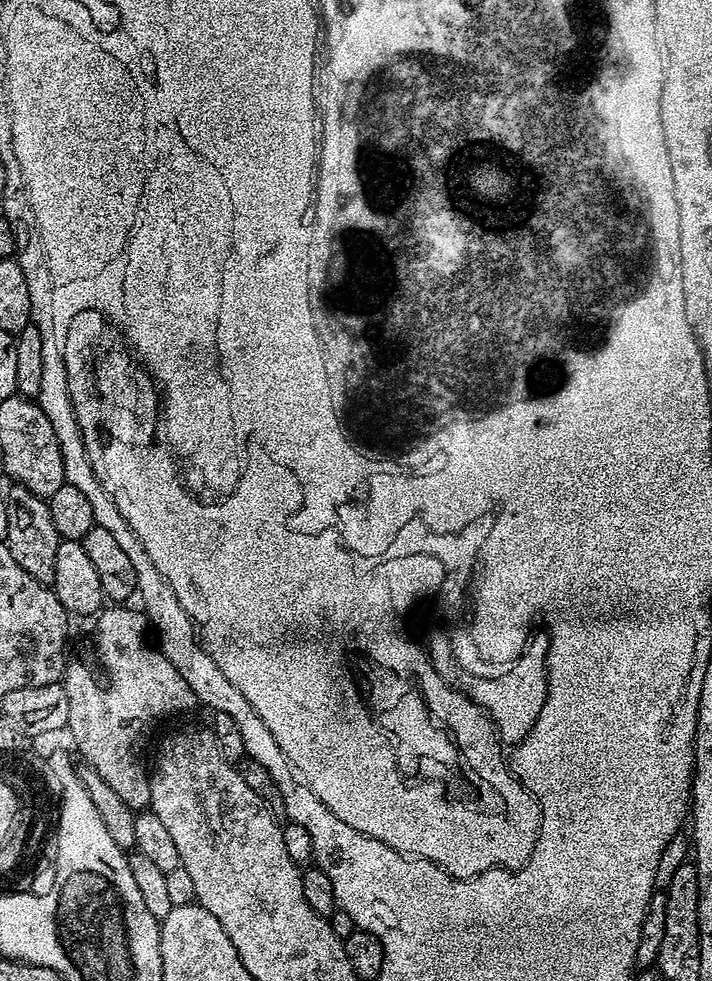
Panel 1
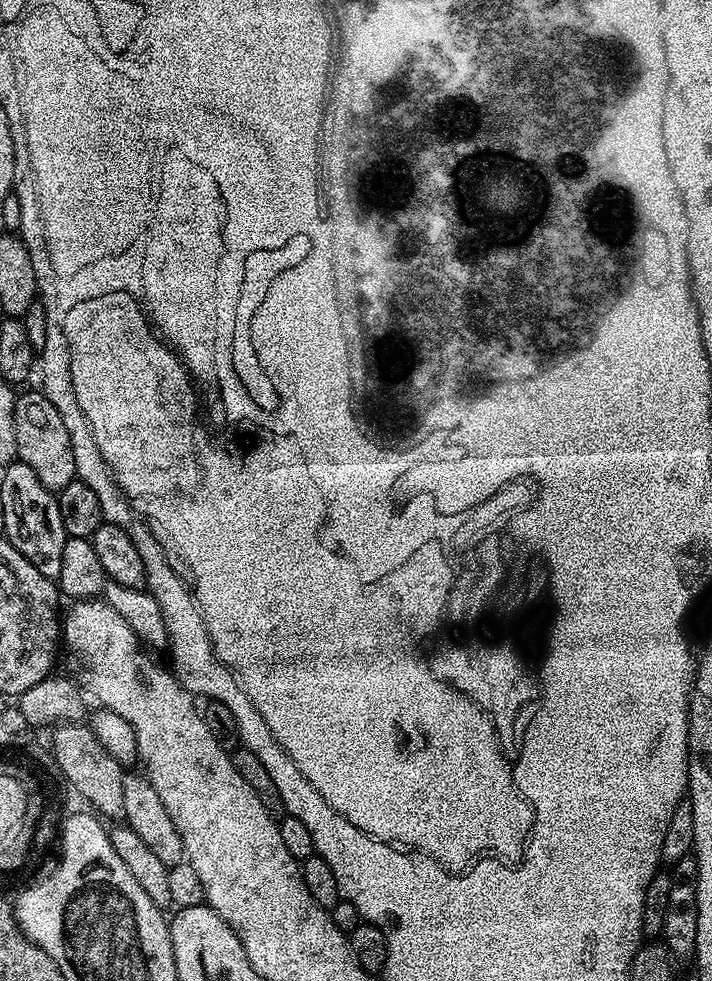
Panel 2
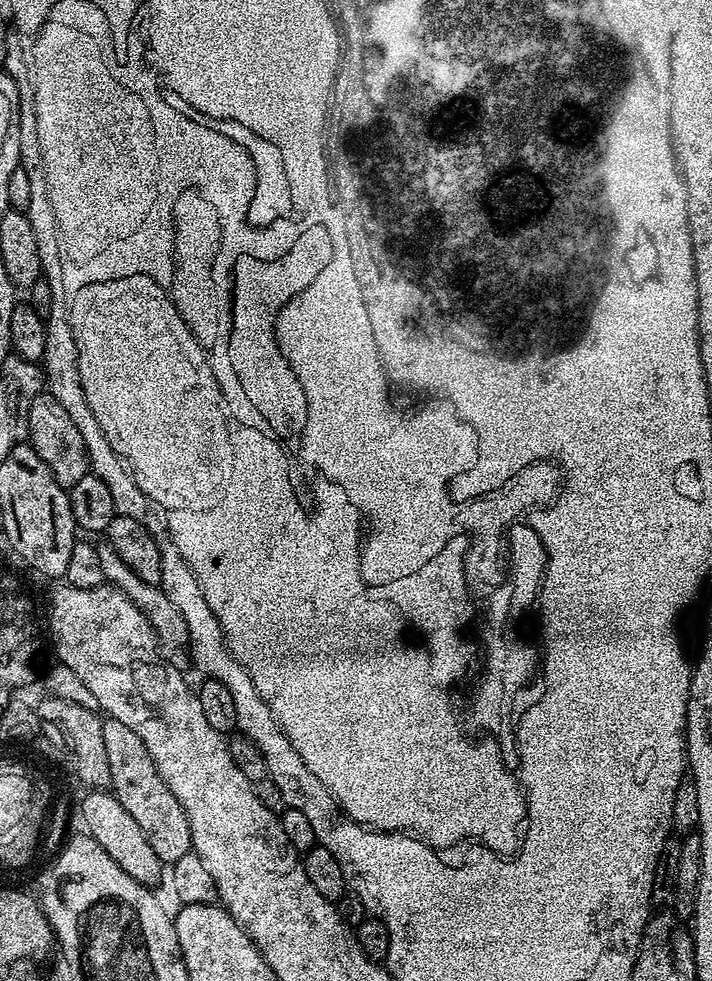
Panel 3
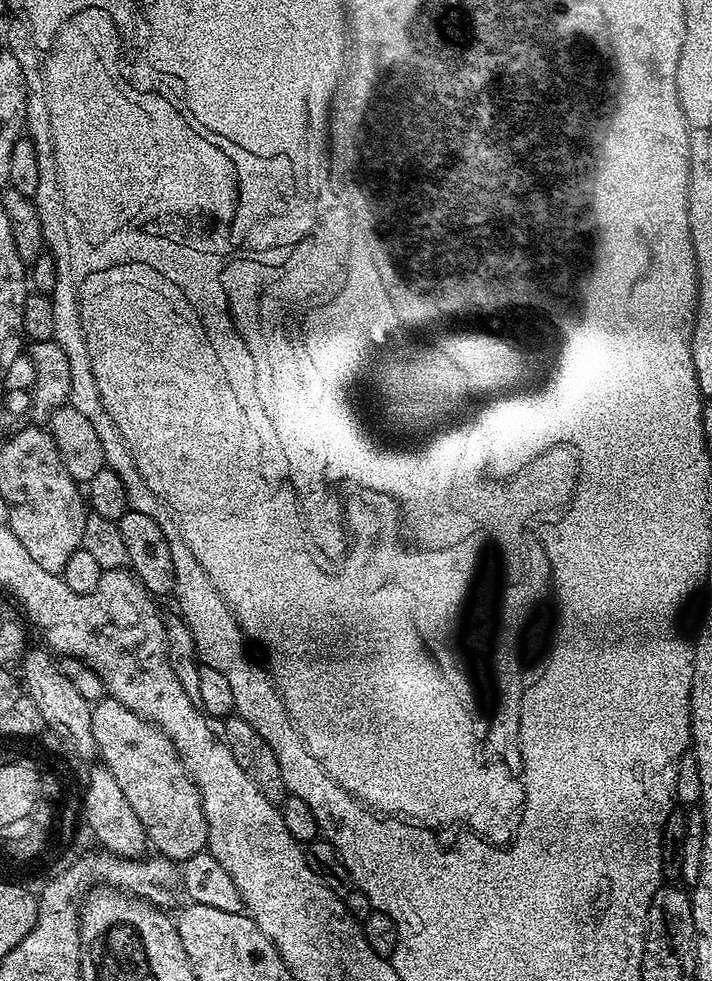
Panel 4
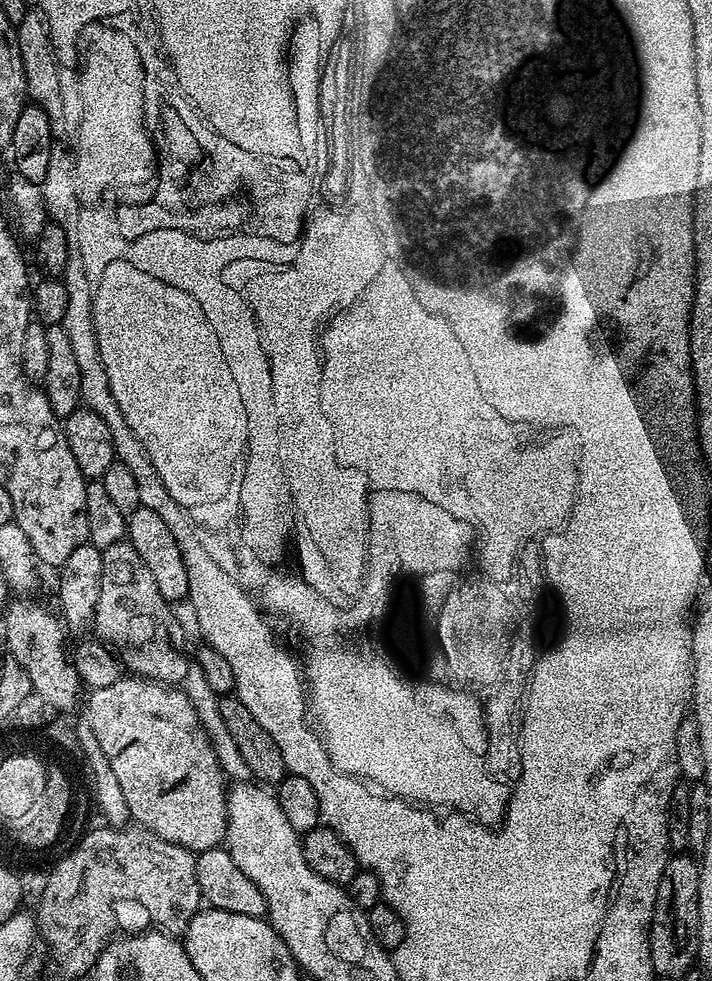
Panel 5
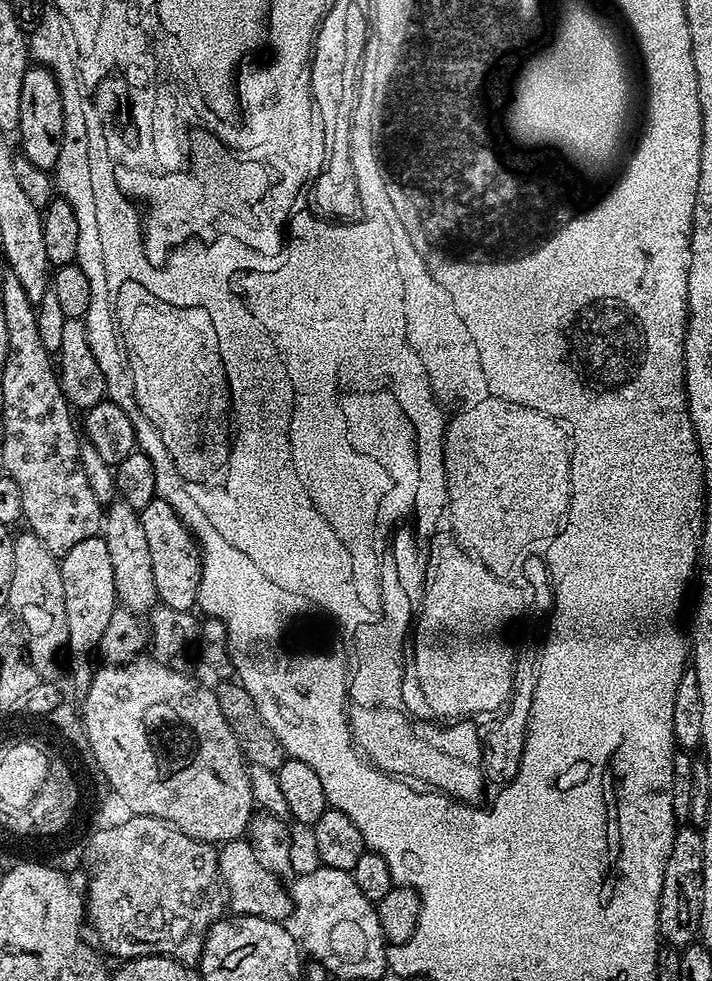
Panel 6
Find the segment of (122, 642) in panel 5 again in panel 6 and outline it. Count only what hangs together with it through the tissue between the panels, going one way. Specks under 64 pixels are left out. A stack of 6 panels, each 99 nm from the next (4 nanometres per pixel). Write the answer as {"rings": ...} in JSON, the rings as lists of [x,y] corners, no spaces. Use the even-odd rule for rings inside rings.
{"rings":[[[117,499],[115,502],[107,505],[106,519],[102,524],[102,535],[106,542],[106,550],[110,550],[110,562],[114,565],[114,578],[116,579],[116,598],[123,607],[129,612],[144,614],[147,608],[156,607],[152,612],[150,619],[150,652],[158,662],[170,666],[179,672],[185,671],[189,666],[188,659],[193,659],[194,645],[200,638],[200,624],[195,620],[192,612],[179,612],[170,610],[163,606],[157,606],[158,597],[156,587],[154,586],[154,566],[150,566],[150,546],[146,542],[146,534],[142,530],[139,511],[131,508],[125,500]]]}

